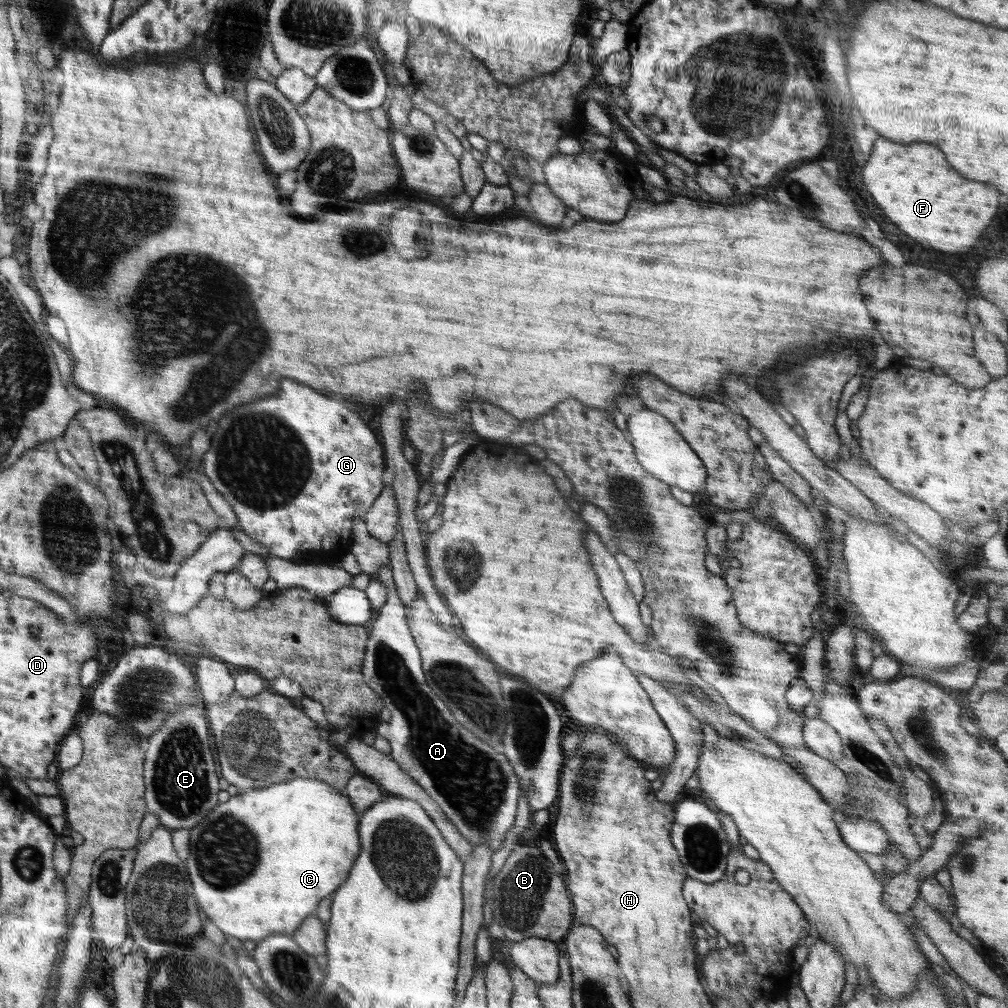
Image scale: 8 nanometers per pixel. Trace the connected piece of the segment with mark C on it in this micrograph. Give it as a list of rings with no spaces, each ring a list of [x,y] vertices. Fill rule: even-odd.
[[[296,778],[292,782],[282,782],[282,784],[272,786],[272,788],[250,790],[250,792],[244,792],[244,794],[232,796],[224,804],[218,804],[198,826],[189,830],[190,856],[188,856],[188,862],[185,865],[191,878],[194,896],[200,912],[203,916],[209,917],[224,934],[230,934],[230,936],[242,938],[242,940],[260,942],[270,935],[292,934],[302,924],[304,918],[314,914],[318,903],[328,895],[332,896],[335,890],[338,890],[338,887],[343,884],[344,879],[348,878],[349,870],[352,870],[352,864],[354,864],[354,860],[360,852],[359,818],[360,814],[354,810],[350,799],[344,792],[332,788],[329,784],[317,778]],[[224,838],[226,838],[226,892],[224,892]]]

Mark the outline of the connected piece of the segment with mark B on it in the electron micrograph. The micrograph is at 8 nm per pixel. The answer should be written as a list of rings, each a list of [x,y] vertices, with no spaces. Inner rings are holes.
[[[528,842],[516,846],[510,852],[502,870],[493,878],[493,895],[490,901],[493,909],[493,922],[502,926],[505,938],[508,938],[511,943],[530,937],[543,938],[552,942],[564,940],[569,929],[575,925],[570,892],[564,884],[559,871],[544,856],[538,843]]]

